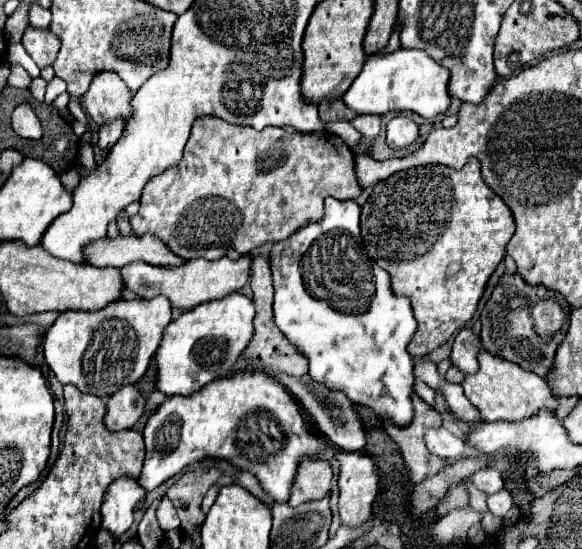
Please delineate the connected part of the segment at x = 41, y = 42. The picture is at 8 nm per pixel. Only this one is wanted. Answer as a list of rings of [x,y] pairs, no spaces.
[[[27,28],[21,42],[39,68],[51,66],[55,62],[55,56],[59,52],[59,40],[49,30]]]

